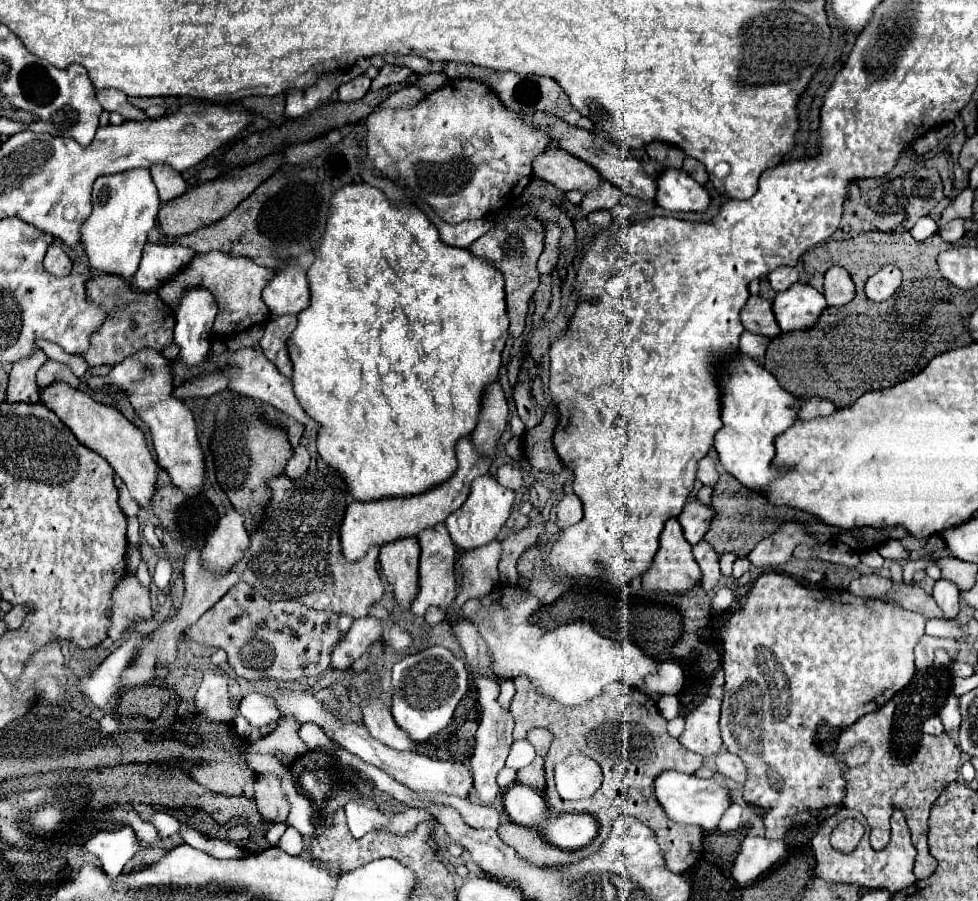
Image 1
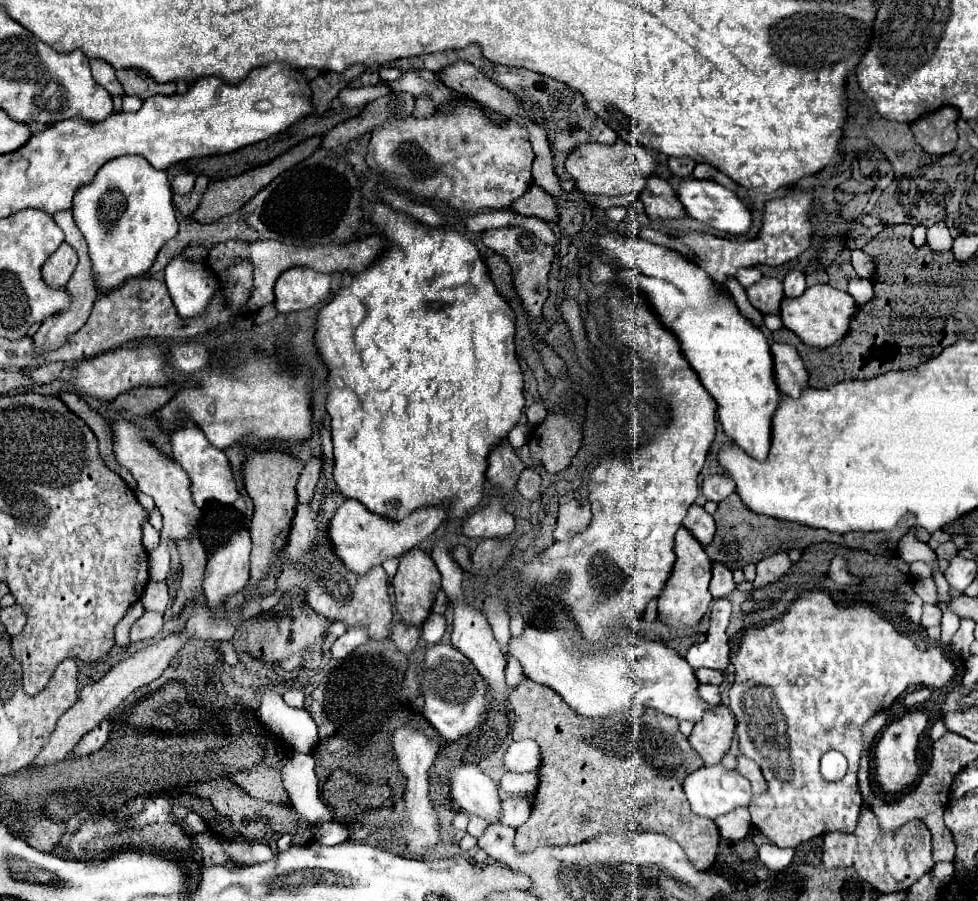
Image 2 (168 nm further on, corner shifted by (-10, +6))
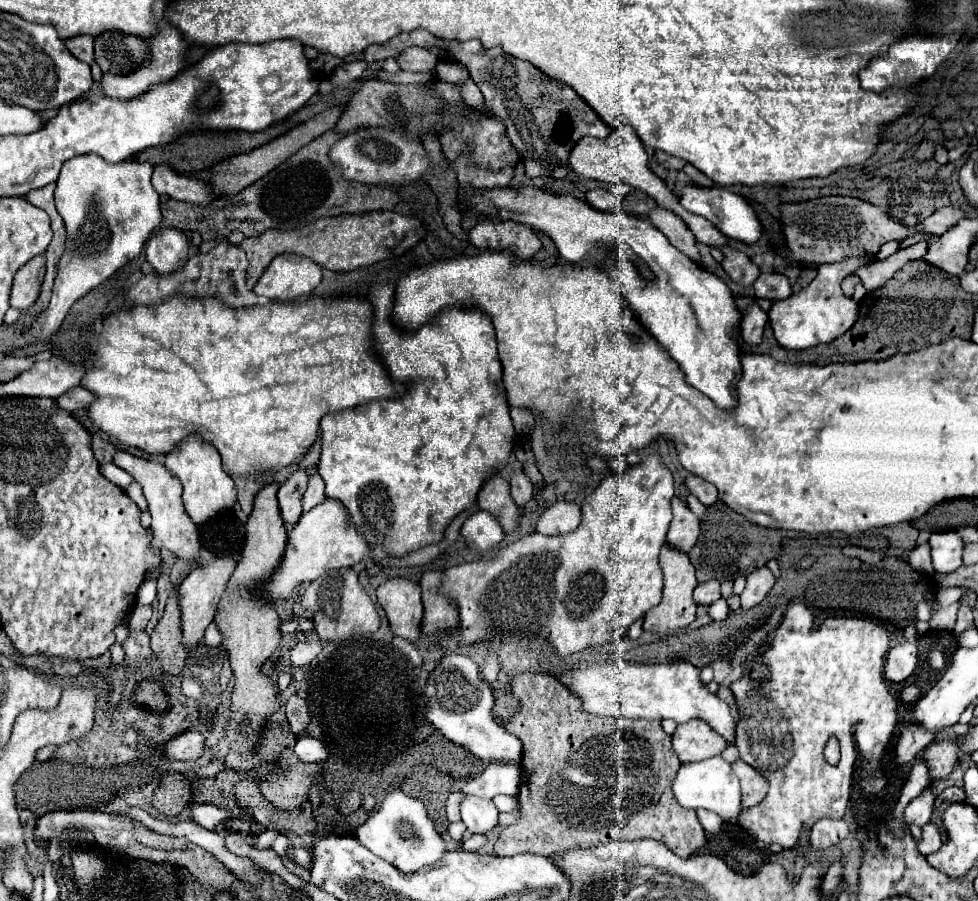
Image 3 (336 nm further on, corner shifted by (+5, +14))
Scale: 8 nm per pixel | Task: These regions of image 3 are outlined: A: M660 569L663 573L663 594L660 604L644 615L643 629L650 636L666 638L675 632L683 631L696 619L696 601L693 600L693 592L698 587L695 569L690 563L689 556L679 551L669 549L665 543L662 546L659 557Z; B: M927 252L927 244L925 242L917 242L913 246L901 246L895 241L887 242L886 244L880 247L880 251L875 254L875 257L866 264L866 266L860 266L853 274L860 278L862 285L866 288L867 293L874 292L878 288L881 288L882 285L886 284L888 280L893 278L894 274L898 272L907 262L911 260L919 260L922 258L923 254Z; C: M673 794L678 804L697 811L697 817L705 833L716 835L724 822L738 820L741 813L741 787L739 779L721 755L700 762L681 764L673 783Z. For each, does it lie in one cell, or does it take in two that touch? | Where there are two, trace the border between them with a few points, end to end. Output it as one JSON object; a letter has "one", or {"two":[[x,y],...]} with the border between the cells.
{"A":"one","B":{"two":[[902,246],[898,251],[881,260],[873,258]]},"C":{"two":[[696,810],[704,807],[714,811],[724,821]]}}

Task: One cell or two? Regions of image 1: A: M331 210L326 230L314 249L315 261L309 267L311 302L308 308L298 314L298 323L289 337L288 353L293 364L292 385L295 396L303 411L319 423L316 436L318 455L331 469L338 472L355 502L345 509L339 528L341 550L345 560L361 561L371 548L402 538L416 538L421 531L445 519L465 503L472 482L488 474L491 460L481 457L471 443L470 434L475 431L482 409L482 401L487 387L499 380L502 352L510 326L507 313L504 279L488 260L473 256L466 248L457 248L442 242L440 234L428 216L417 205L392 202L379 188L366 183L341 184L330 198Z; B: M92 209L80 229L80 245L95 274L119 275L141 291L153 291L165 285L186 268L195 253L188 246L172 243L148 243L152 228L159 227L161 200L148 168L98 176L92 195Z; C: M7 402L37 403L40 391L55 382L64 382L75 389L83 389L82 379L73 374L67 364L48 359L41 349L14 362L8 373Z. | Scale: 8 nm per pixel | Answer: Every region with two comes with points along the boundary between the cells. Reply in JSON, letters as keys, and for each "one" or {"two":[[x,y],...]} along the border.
{"A":{"two":[[469,436],[466,435],[456,444],[456,470],[444,482],[414,495],[356,501]]},"B":{"two":[[148,243],[142,249],[137,269],[130,278],[125,279]]},"C":{"two":[[48,359],[38,368],[35,375],[36,386],[39,391]]}}

